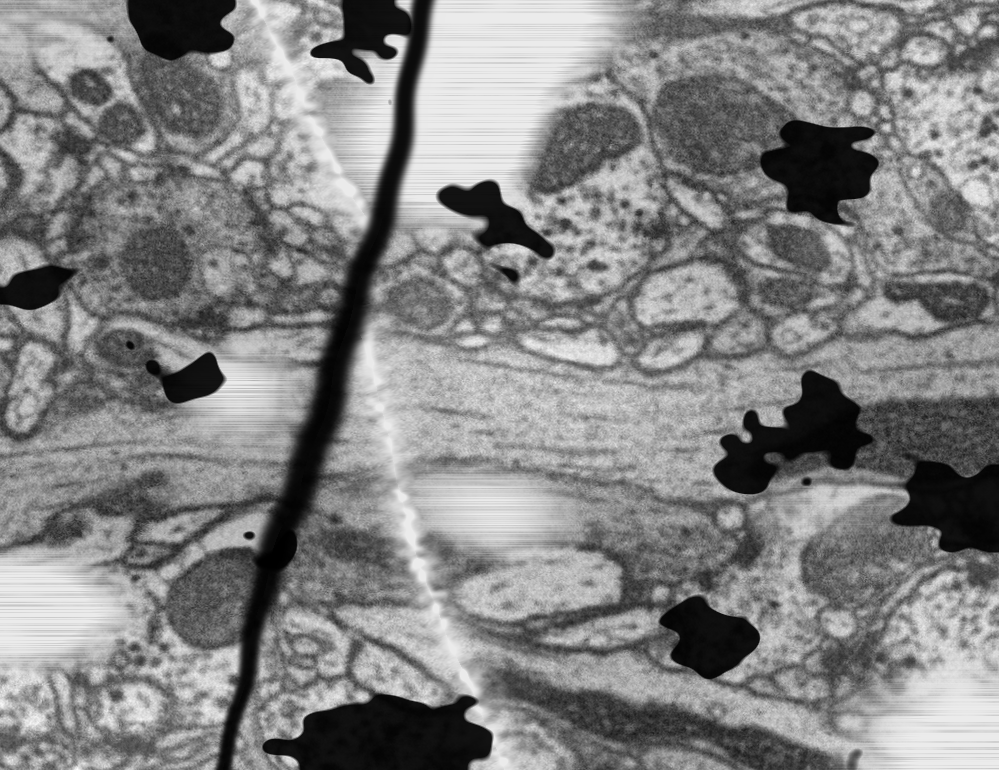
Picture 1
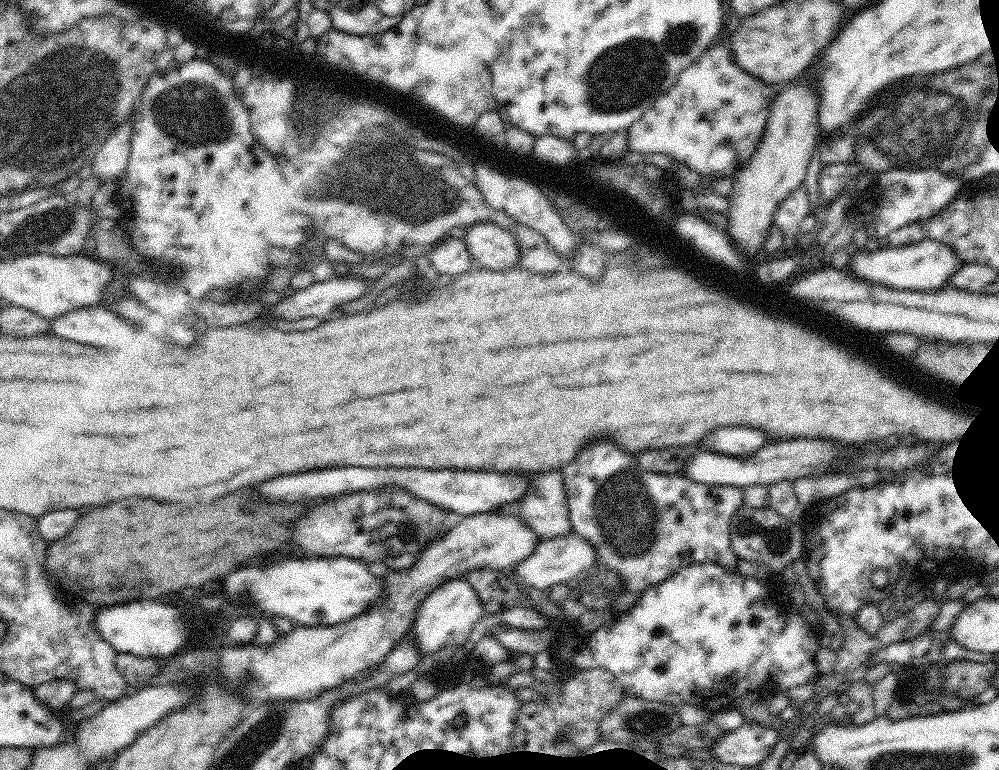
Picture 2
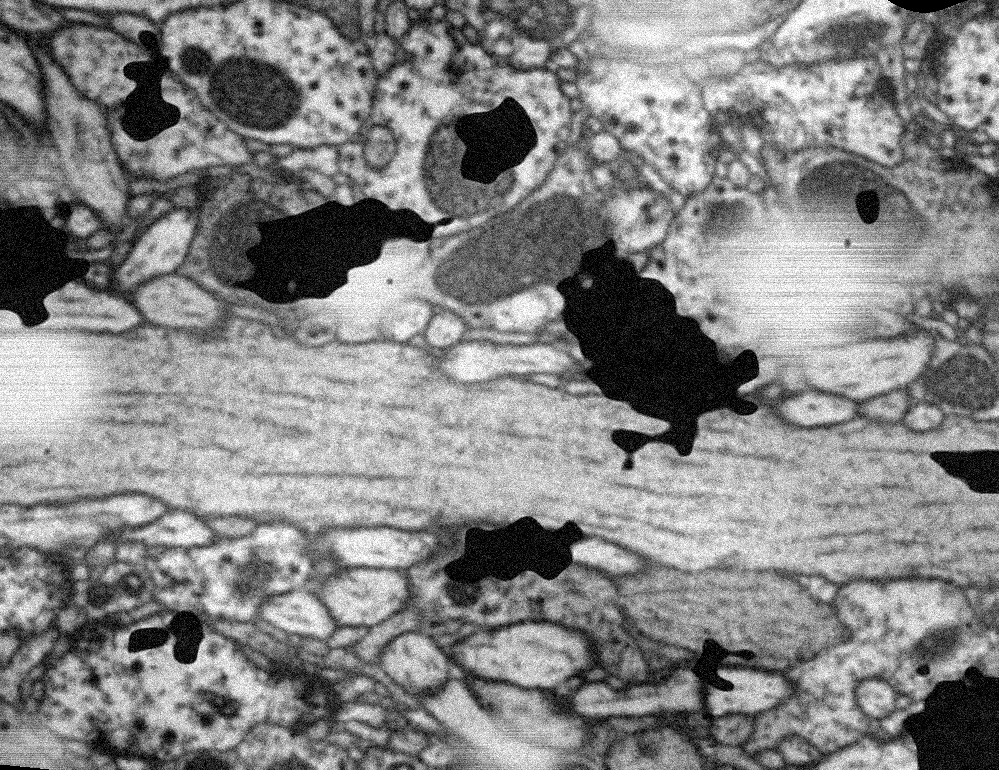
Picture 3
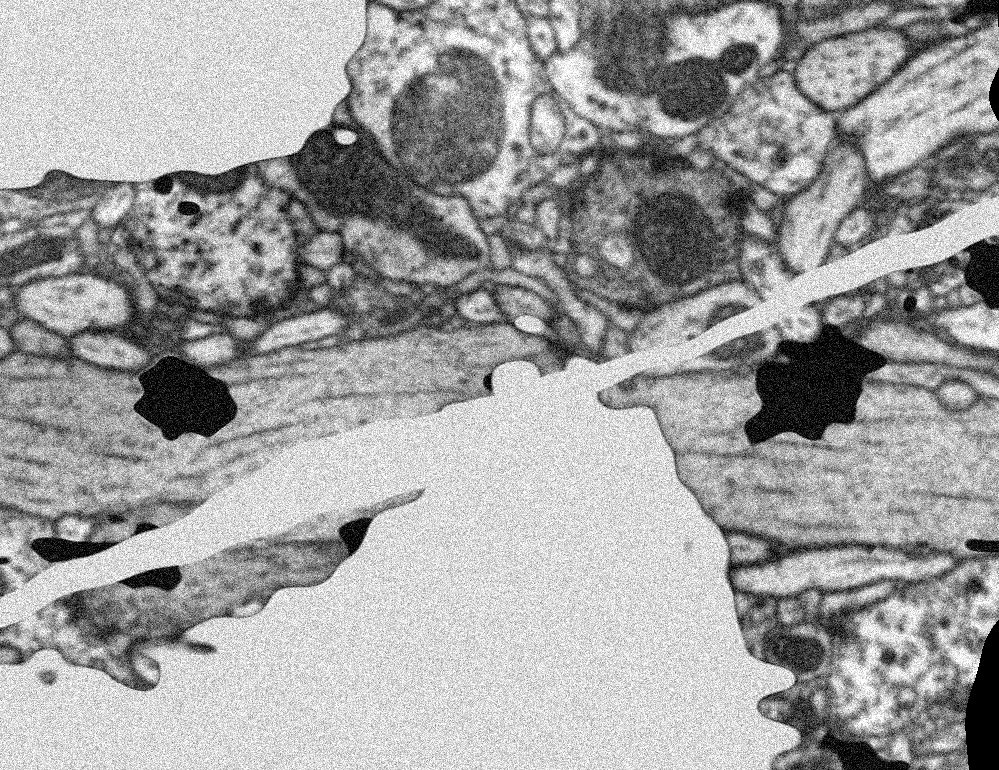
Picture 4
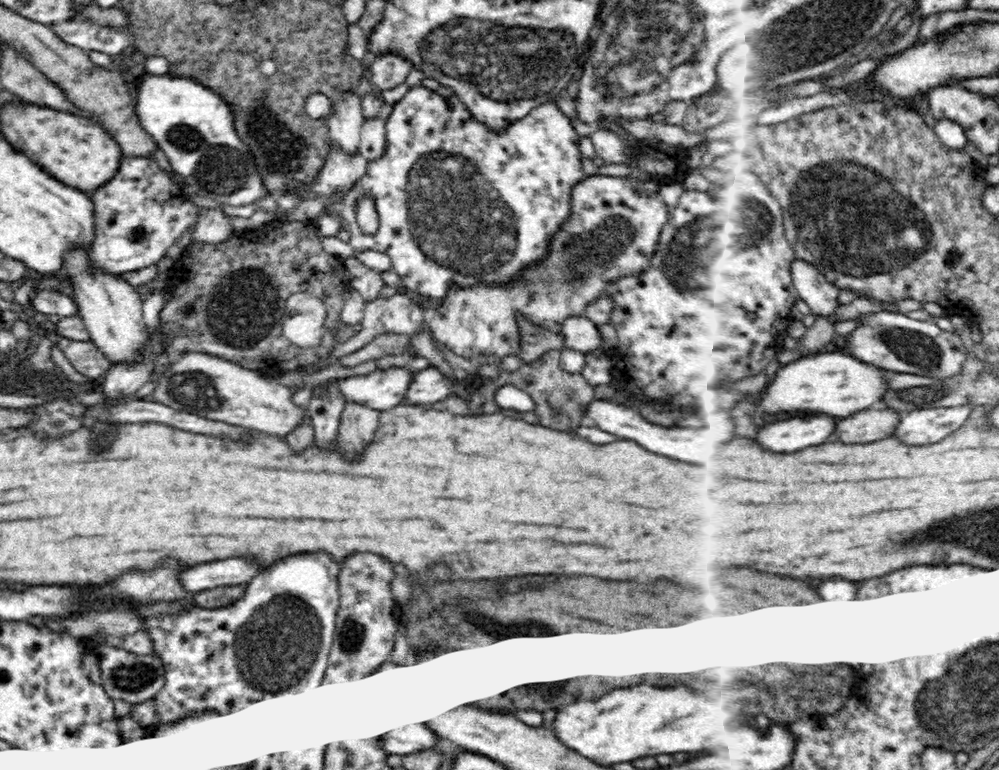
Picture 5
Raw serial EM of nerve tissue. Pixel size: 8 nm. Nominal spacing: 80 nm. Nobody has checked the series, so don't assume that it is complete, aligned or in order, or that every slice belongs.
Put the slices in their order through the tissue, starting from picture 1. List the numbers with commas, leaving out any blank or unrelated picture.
1, 5, 4, 2, 3

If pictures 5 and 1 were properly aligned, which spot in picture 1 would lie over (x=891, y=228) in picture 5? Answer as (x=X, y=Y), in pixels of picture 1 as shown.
(x=763, y=131)

